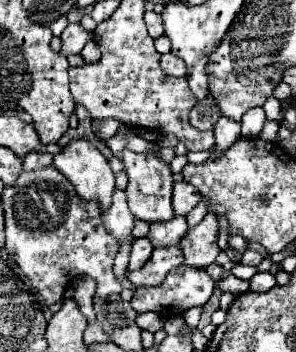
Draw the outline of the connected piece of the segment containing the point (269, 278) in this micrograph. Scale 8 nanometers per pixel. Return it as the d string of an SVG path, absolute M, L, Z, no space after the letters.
M257 272L251 280L249 280L249 290L251 292L257 292L257 294L263 294L263 292L269 292L273 286L275 286L275 276L271 272Z

